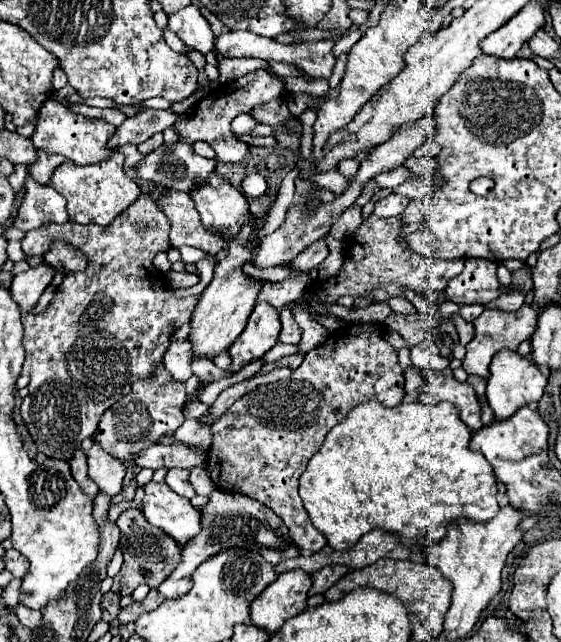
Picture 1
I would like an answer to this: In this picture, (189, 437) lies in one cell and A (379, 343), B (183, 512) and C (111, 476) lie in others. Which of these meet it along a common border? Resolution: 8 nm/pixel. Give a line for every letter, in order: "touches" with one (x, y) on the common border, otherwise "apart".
A: touches (212, 436)
B: apart
C: apart

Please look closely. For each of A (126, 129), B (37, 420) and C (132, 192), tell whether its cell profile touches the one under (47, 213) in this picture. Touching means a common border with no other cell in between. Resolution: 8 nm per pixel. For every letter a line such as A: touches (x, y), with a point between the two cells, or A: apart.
A: apart
B: touches (47, 222)
C: touches (63, 197)

